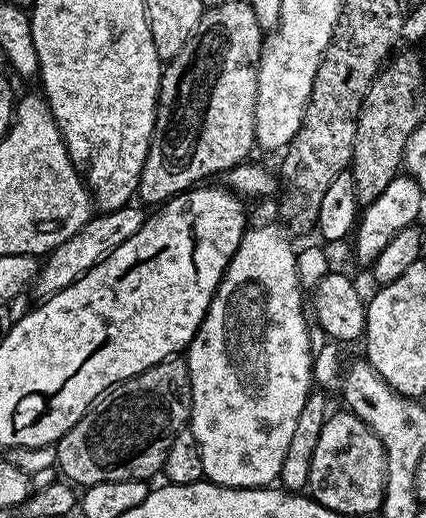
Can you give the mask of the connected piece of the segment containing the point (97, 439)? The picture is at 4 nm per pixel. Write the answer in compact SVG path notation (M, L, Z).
M184 359L160 360L155 366L121 380L107 389L90 404L89 409L61 435L57 449L56 467L60 475L74 486L88 486L99 482L127 482L128 480L152 481L152 476L162 471L173 439L190 423L193 410L189 365Z

